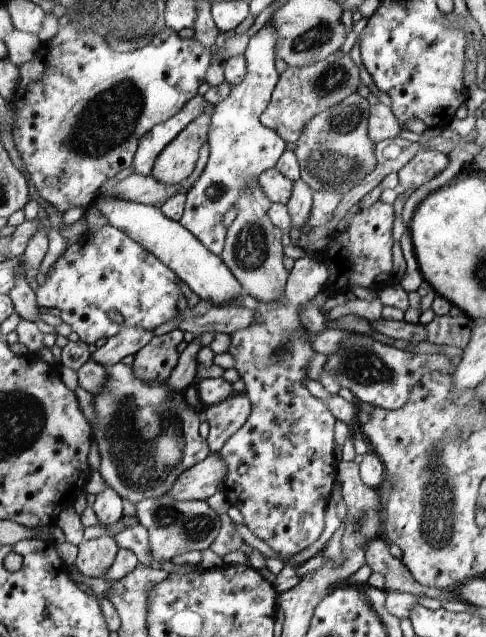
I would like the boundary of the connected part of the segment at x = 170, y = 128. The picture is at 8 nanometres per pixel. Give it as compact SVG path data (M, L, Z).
M196 97L187 106L180 109L171 120L156 125L139 142L135 152L135 158L131 167L134 174L150 176L158 155L189 125L197 116L203 112L210 115L214 105L206 102L204 97Z

